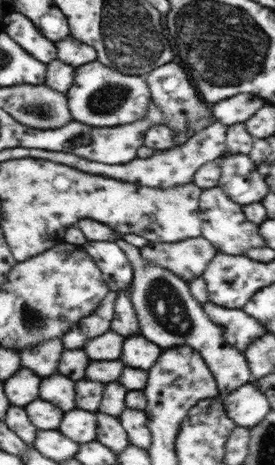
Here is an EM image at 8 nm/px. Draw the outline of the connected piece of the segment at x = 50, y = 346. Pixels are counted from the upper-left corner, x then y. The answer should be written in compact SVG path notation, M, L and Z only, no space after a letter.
M60 339L46 340L42 344L24 348L19 352L22 367L32 370L41 379L58 374L58 362L65 347Z

